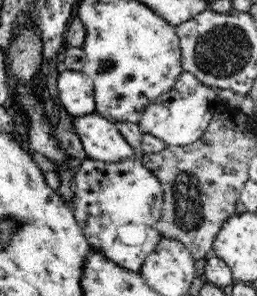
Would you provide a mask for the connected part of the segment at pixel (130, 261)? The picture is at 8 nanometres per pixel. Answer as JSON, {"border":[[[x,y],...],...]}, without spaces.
{"border":[[[85,158],[80,169],[74,171],[74,197],[70,208],[76,222],[83,229],[91,248],[104,254],[114,264],[130,272],[141,273],[141,267],[149,253],[163,238],[156,228],[160,221],[163,206],[163,189],[160,180],[145,166],[140,159],[128,159],[118,163],[102,162]]]}

